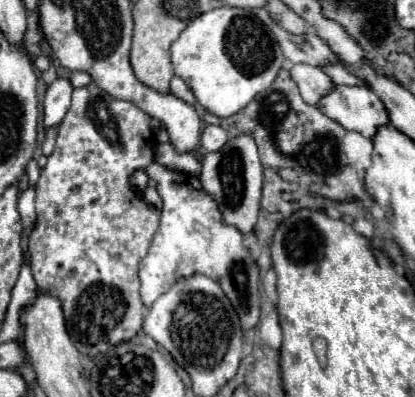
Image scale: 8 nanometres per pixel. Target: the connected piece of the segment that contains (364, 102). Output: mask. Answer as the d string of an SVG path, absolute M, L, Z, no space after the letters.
M337 84L333 86L333 92L319 100L317 108L345 130L357 130L367 138L373 138L379 126L389 124L385 106L367 86Z

